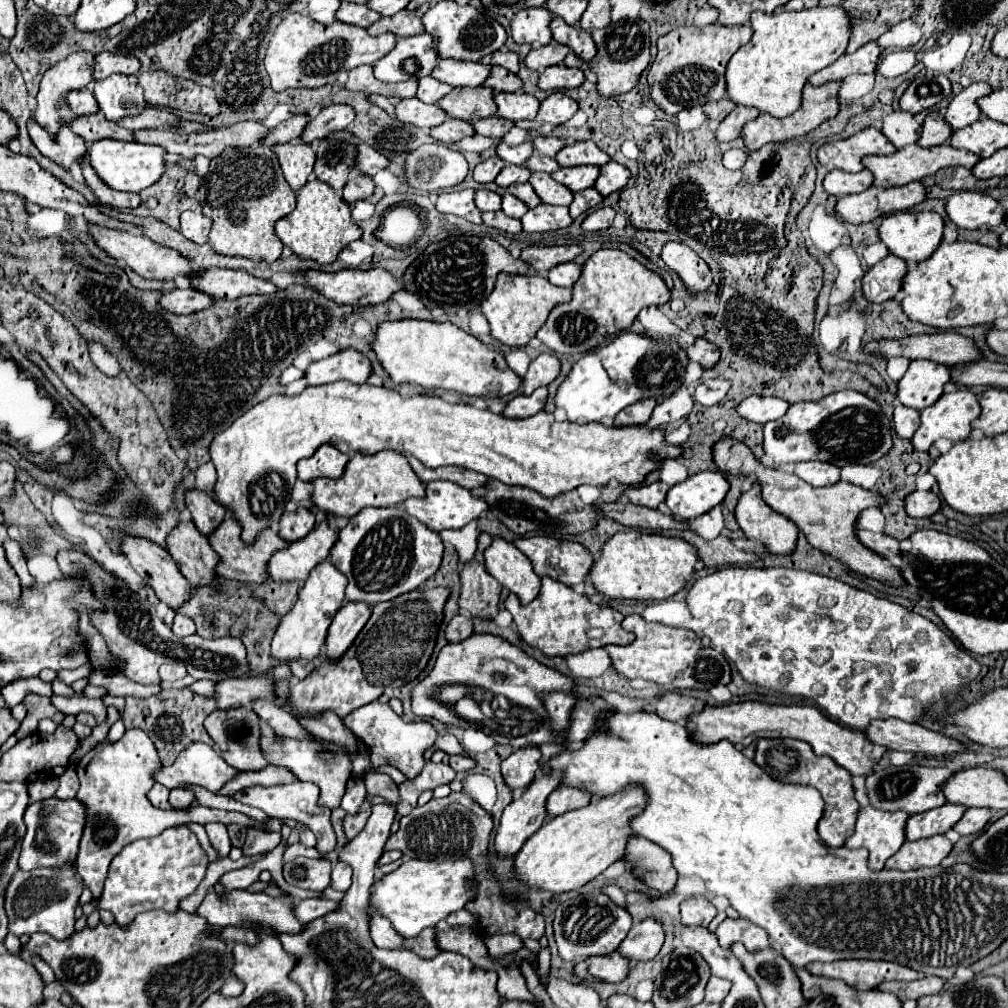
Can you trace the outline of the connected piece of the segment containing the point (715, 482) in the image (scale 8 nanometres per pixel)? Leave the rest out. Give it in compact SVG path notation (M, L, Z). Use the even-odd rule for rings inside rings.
M702 471L674 485L666 495L666 505L676 519L694 519L720 505L728 493L728 481L718 471Z

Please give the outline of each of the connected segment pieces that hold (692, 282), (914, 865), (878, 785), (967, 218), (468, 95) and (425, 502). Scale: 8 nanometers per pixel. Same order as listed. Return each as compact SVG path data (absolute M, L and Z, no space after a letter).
M666 243L662 249L662 261L666 267L676 271L686 287L694 291L704 291L712 283L712 273L702 257L698 257L688 245L684 243Z
M944 835L926 837L922 841L904 841L900 851L886 861L886 869L914 871L922 867L936 867L950 853L952 843Z
M902 765L902 767L886 767L880 771L872 771L866 777L866 791L870 805L884 811L906 811L908 815L924 813L934 807L946 803L940 793L940 785L952 775L948 767L922 767L922 765Z
M956 191L946 199L946 213L960 229L978 229L980 225L998 227L1006 211L996 199L980 191Z
M454 87L438 105L454 119L476 123L478 119L496 115L494 89L490 87Z
M430 481L426 485L426 497L406 499L402 507L404 511L408 511L408 515L420 519L420 523L424 523L428 529L436 533L442 529L462 529L466 523L470 523L472 519L478 519L480 513L488 509L484 499L472 495L470 489L458 487L456 483L450 483L450 481Z

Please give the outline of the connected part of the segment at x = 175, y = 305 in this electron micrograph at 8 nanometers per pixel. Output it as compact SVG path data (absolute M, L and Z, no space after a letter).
M172 289L162 295L160 305L172 313L178 315L190 315L196 311L202 311L204 307L210 307L214 301L210 295L204 295L196 289Z

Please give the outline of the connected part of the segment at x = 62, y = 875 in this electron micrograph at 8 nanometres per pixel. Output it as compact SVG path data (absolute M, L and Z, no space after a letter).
M66 865L62 867L60 871L56 869L34 869L34 871L18 871L8 889L6 889L6 913L8 913L8 919L10 919L10 933L14 933L16 937L20 935L32 935L36 931L46 931L50 935L54 935L56 939L66 939L72 935L74 931L74 907L78 903L78 897L82 893L82 883L78 883L74 871Z

